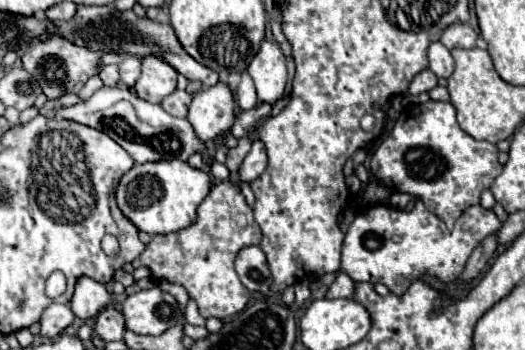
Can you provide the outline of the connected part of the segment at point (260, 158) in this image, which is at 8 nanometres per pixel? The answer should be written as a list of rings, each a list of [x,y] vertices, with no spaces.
[[[256,139],[256,141],[252,141],[252,149],[240,167],[240,179],[246,183],[252,183],[256,177],[260,177],[264,173],[266,165],[268,165],[266,147],[260,139]]]

